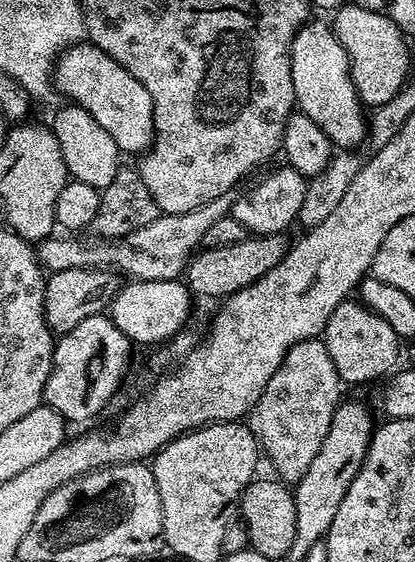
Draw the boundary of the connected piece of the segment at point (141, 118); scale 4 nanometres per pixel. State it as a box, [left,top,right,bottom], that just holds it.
[52,42,154,154]

